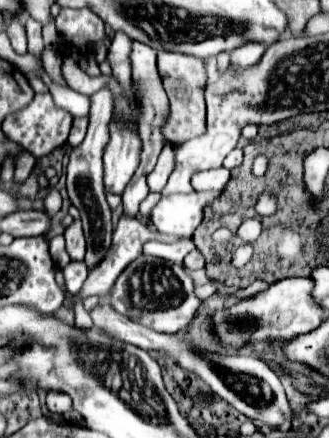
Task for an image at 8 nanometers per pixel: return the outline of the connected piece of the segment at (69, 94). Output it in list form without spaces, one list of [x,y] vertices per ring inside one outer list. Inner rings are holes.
[[[42,72],[42,80],[48,84],[50,94],[54,98],[54,104],[66,112],[70,112],[74,118],[84,118],[88,116],[88,96],[74,92],[68,86],[56,86],[50,82],[46,72]]]

